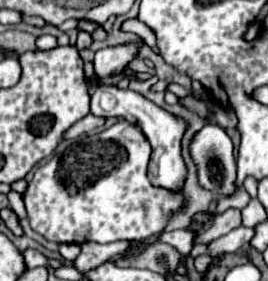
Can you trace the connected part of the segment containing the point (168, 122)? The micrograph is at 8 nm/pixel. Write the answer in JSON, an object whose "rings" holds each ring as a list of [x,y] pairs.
{"rings":[[[99,85],[93,91],[91,113],[97,117],[125,119],[129,123],[139,125],[151,143],[151,161],[149,161],[149,169],[147,169],[147,177],[151,179],[151,183],[157,187],[169,189],[169,191],[183,189],[185,179],[187,179],[187,165],[185,165],[185,159],[181,155],[181,139],[183,139],[183,133],[187,129],[187,123],[181,117],[161,109],[159,105],[151,103],[149,99],[145,99],[143,95],[139,95],[131,89],[117,89],[115,85]]]}

